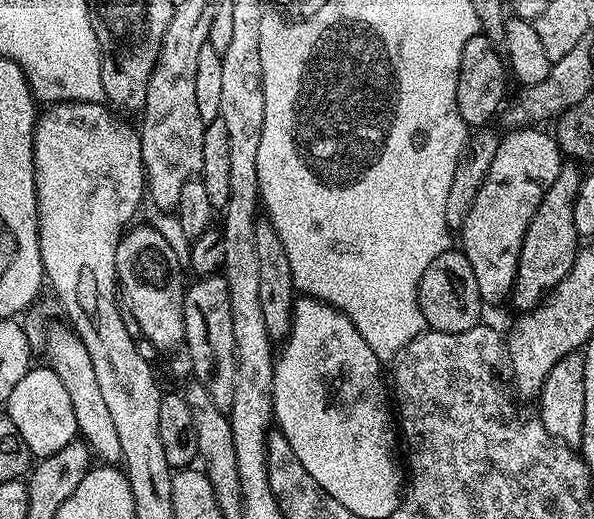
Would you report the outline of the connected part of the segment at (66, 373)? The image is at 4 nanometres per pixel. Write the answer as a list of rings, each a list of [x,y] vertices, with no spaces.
[[[58,326],[47,331],[46,349],[50,354],[50,369],[62,380],[66,392],[70,395],[70,404],[74,407],[74,420],[79,437],[87,442],[89,450],[101,463],[116,464],[122,459],[122,443],[118,440],[118,432],[114,428],[114,420],[106,409],[104,397],[94,376],[94,364],[90,364],[90,352],[86,352],[86,344],[71,336],[69,329]]]

